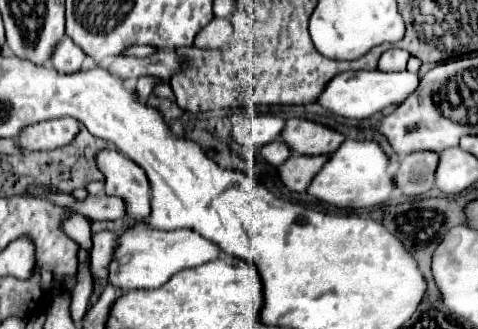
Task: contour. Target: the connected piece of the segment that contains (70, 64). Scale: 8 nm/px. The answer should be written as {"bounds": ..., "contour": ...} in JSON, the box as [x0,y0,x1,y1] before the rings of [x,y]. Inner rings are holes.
{"bounds":[50,37,86,73],"contour":[[[64,37],[64,39],[58,43],[56,51],[52,53],[50,63],[52,63],[52,67],[54,67],[56,71],[60,71],[60,73],[76,73],[76,71],[82,69],[84,59],[86,59],[86,53],[84,53],[80,47],[76,47],[76,45],[72,43],[72,39]]]}

